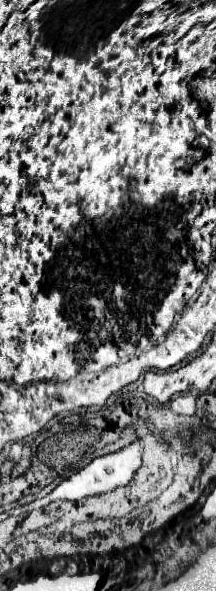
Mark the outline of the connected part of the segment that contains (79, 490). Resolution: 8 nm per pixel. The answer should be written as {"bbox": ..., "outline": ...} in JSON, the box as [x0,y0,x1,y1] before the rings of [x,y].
{"bbox":[23,438,143,510],"outline":[[[137,438],[135,442],[131,442],[127,448],[121,448],[117,452],[109,452],[105,456],[99,456],[95,458],[91,464],[87,464],[85,468],[81,468],[79,472],[75,472],[73,476],[65,478],[57,488],[53,488],[47,496],[39,498],[39,500],[33,500],[31,504],[23,506],[23,510],[35,510],[35,508],[43,508],[47,506],[49,502],[55,502],[55,500],[81,500],[81,498],[87,498],[87,496],[93,496],[93,494],[101,494],[101,492],[109,492],[113,488],[119,488],[119,486],[125,486],[133,474],[137,472],[137,468],[141,466],[141,454],[143,454],[143,444],[141,440]]]}

